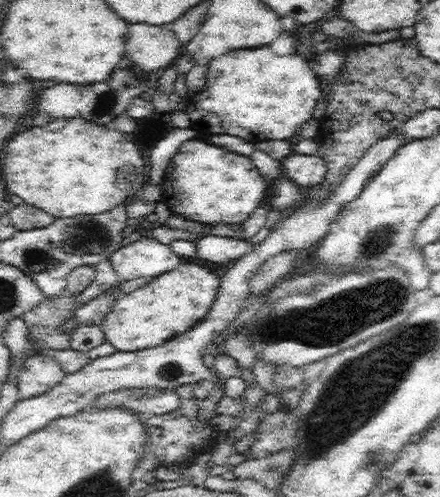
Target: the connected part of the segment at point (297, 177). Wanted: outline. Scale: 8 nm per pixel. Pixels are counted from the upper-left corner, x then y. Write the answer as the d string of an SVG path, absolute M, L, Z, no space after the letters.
M292 152L282 158L280 167L281 175L298 186L311 186L318 183L325 172L324 162L316 154Z

